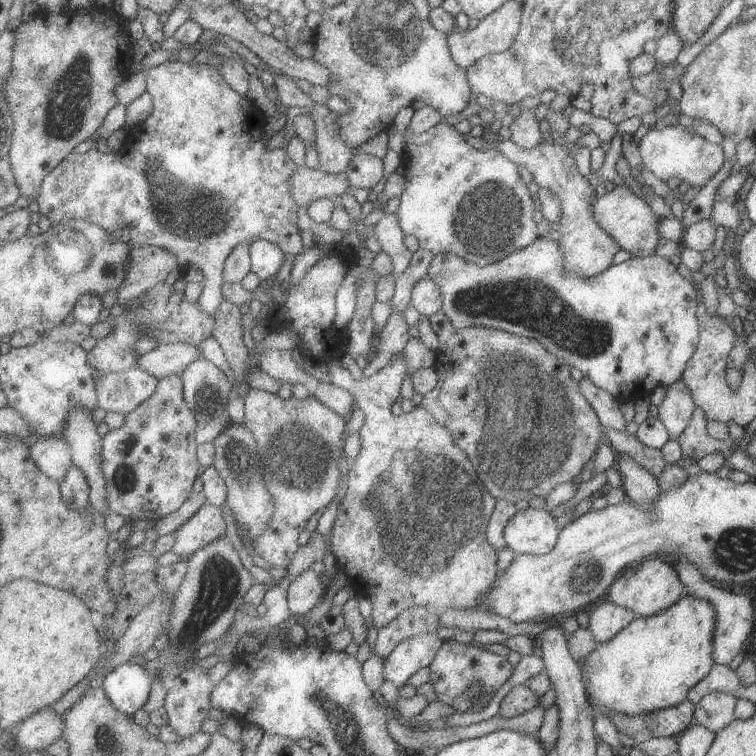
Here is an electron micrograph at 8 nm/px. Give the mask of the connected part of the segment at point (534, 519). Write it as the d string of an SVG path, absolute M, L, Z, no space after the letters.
M525 508L521 510L515 517L507 522L506 529L503 530L505 535L506 547L511 548L514 554L527 554L536 557L543 556L547 552L551 552L555 546L560 529L556 520L553 519L550 512L545 509Z

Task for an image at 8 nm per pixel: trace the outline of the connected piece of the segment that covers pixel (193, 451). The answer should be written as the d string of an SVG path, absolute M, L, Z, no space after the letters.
M173 374L159 379L153 397L127 414L123 427L109 430L103 437L103 474L107 480L107 500L113 512L127 522L138 523L149 519L156 522L177 512L187 502L193 494L193 486L201 468L197 456L197 419L184 398L182 376Z

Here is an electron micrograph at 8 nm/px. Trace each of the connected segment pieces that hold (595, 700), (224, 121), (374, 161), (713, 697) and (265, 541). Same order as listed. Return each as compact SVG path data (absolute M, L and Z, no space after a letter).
M685 593L667 610L649 618L636 617L611 640L596 645L578 664L592 712L605 708L599 710L599 715L619 712L635 716L684 702L687 691L707 676L714 665L715 622L717 612L705 598Z
M165 62L152 67L147 74L147 92L152 96L154 109L150 116L142 124L131 127L131 131L127 134L125 144L117 152L101 152L91 148L84 154L72 153L58 168L55 168L45 180L43 186L39 190L37 196L40 213L47 217L52 223L71 222L75 218L83 218L89 222L98 223L99 226L107 228L109 234L113 234L115 238L131 244L132 249L139 246L159 246L165 248L167 252L171 252L173 256L179 258L181 267L189 264L198 265L203 277L203 285L197 302L199 306L207 312L207 314L215 314L219 310L219 306L225 302L223 294L221 294L221 286L224 283L225 262L229 258L229 254L235 250L235 246L239 246L241 242L253 244L257 240L267 240L277 244L284 253L293 254L295 258L299 254L305 252L302 231L299 230L299 206L291 194L291 178L293 174L299 170L299 166L293 162L293 158L289 156L289 152L285 148L275 148L269 150L269 136L265 134L263 125L267 113L255 105L247 96L239 92L235 92L223 78L221 70L217 70L215 66L203 64L203 62L185 63L185 62Z
M357 152L348 167L349 184L356 189L376 190L385 178L383 160L371 154Z
M711 692L694 705L692 721L708 732L718 734L734 720L736 699L727 693Z
M251 389L244 402L243 425L253 432L259 444L265 465L263 478L275 502L275 512L267 530L257 540L252 540L252 546L273 568L288 570L299 554L299 534L305 531L309 520L337 496L341 480L339 459L345 454L347 418L317 400L314 394L304 400L293 398L288 401L278 399L271 392Z

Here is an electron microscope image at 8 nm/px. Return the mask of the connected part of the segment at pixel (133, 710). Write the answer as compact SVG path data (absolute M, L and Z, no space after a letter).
M125 663L111 670L102 683L115 708L134 717L149 702L153 679L143 664Z

